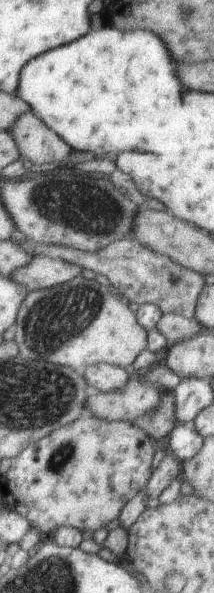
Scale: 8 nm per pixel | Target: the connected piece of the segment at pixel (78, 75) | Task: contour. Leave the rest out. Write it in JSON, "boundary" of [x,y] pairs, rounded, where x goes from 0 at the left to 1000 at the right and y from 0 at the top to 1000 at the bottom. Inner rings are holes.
{"boundary":[[[495,39],[477,47],[421,51],[369,66],[220,84],[112,108],[93,116],[75,160],[136,179],[150,192],[346,253],[421,256],[449,266],[589,253],[738,260],[748,246],[776,250],[776,226],[794,223],[804,233],[822,229],[841,159],[864,153],[818,126],[813,101],[757,64],[664,49],[565,52]]]}

